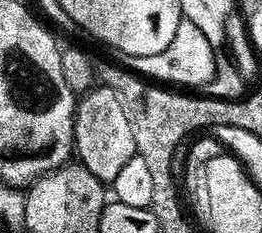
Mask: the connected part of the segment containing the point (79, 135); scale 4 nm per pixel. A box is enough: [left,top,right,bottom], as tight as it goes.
[74,84,137,184]

